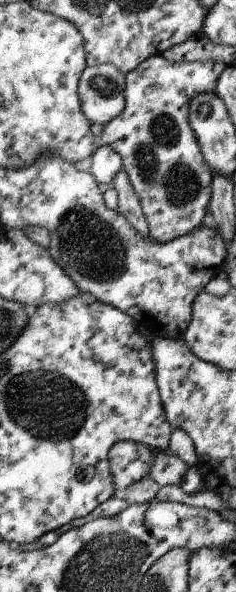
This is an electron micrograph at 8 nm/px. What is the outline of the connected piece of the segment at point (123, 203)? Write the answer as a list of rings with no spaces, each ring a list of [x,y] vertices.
[[[121,169],[111,180],[111,185],[118,197],[117,207],[120,213],[142,236],[148,235],[148,222],[140,206],[140,199],[136,196],[127,174]]]

